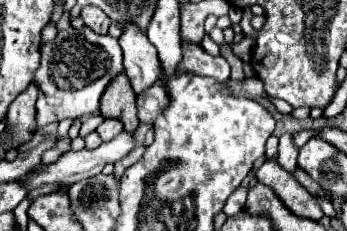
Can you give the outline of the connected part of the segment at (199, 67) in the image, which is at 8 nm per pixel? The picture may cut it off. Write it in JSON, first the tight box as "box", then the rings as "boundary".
{"box":[180,44,230,82],"boundary":[[[182,44],[184,46],[184,60],[180,70],[190,70],[200,76],[212,76],[220,82],[230,78],[230,66],[222,56],[210,56],[198,44]]]}

